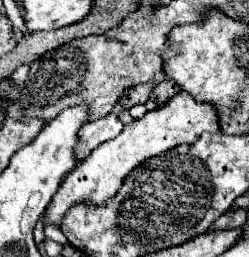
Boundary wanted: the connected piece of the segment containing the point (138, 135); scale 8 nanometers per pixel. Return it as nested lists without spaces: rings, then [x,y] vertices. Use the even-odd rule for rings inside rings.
[[[180,92],[176,94],[176,98],[172,98],[168,102],[168,106],[162,106],[158,110],[146,112],[146,116],[134,120],[132,124],[124,126],[124,130],[100,144],[96,150],[92,150],[92,154],[82,160],[62,182],[62,190],[58,190],[58,194],[54,194],[52,202],[46,208],[44,214],[44,226],[52,224],[52,226],[62,226],[62,220],[66,216],[66,212],[74,206],[74,204],[86,204],[86,206],[102,206],[106,202],[110,202],[116,192],[122,188],[122,182],[126,180],[126,176],[138,168],[144,160],[164,154],[170,148],[176,148],[180,144],[192,144],[200,138],[202,132],[218,132],[218,116],[216,110],[210,104],[202,104],[196,102],[190,94]]]

